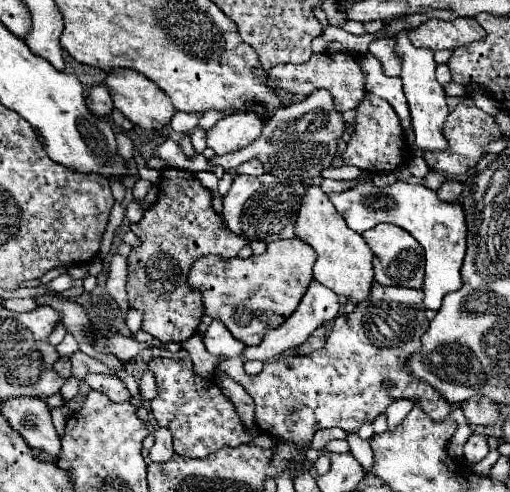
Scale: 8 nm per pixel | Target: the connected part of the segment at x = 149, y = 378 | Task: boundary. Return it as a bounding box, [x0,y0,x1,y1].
[139,369,157,401]

